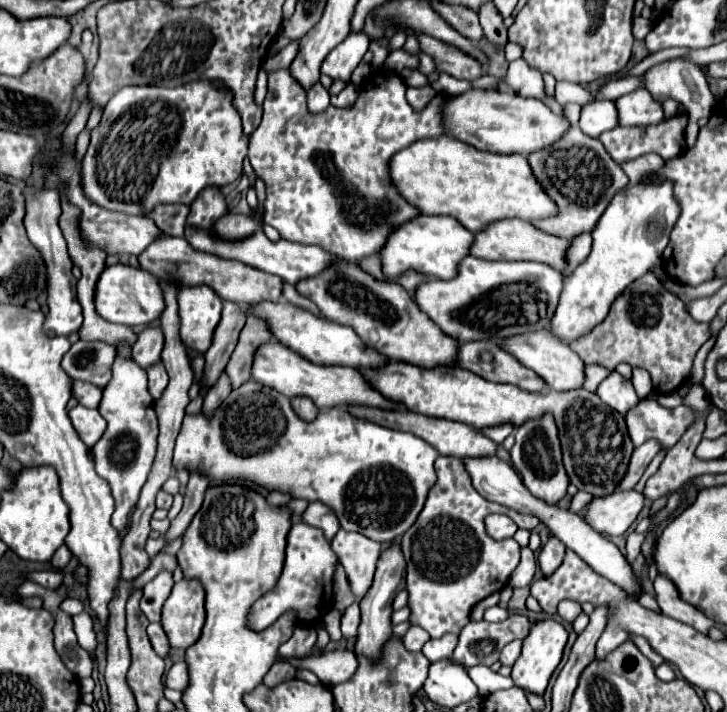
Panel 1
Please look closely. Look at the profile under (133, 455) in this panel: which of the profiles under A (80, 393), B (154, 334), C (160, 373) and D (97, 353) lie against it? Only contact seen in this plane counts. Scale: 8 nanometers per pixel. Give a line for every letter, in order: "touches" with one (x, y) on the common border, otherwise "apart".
A: touches (100, 399)
B: touches (137, 364)
C: touches (148, 387)
D: touches (111, 373)

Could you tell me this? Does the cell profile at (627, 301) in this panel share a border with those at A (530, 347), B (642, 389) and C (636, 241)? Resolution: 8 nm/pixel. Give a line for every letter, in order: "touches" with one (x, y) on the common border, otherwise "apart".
A: touches (577, 355)
B: touches (649, 375)
C: touches (609, 308)

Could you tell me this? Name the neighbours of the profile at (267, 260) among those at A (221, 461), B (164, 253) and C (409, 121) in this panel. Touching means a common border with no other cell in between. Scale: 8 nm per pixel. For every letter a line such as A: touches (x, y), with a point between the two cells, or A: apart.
A: apart
B: touches (233, 259)
C: touches (317, 245)

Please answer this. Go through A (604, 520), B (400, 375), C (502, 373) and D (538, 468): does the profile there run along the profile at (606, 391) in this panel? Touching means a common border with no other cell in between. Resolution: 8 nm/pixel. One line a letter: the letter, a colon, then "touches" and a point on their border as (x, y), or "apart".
A: apart
B: touches (609, 404)
C: apart
D: apart

